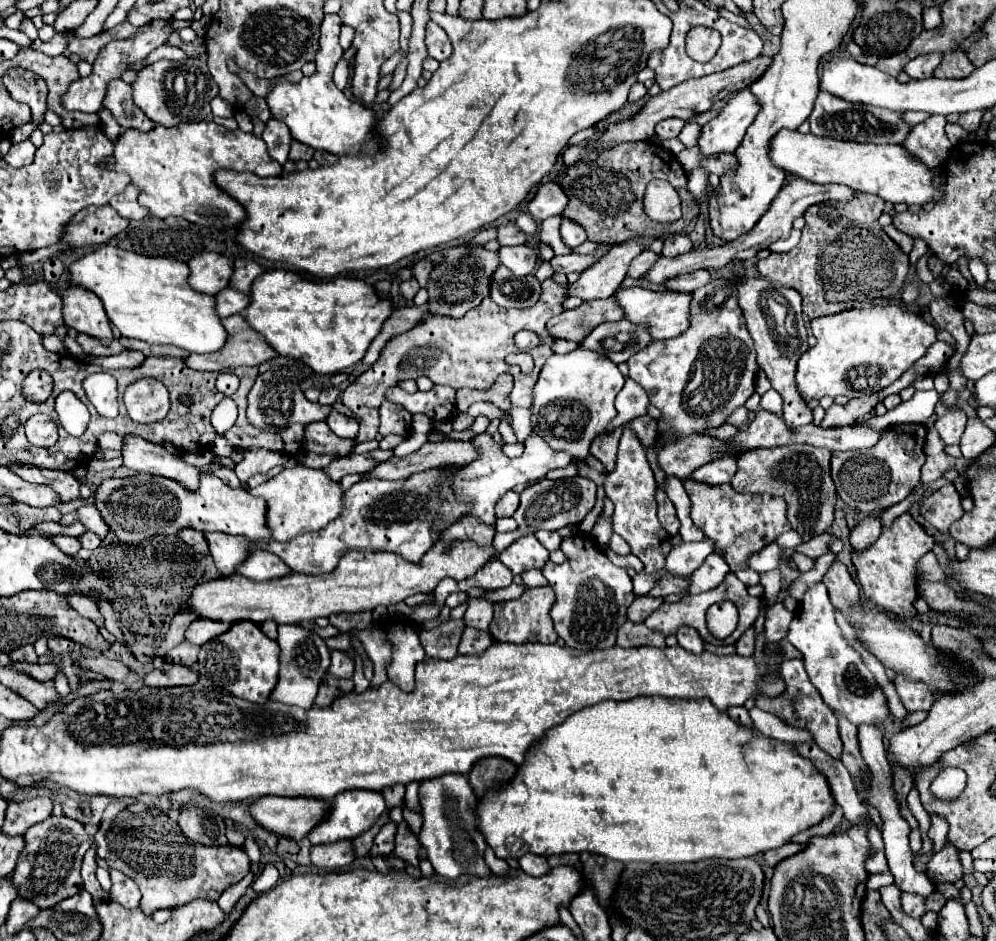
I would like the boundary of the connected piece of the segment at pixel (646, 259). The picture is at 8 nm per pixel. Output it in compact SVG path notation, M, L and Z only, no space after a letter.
M644 249L636 259L632 259L630 269L628 269L628 277L634 277L634 279L642 277L656 259L658 259L658 255L654 255L650 249Z

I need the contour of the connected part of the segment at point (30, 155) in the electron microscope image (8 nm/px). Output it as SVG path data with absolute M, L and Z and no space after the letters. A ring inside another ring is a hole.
M20 141L20 143L12 143L10 151L6 153L4 161L12 167L24 167L30 165L34 161L34 151L36 147L30 141Z

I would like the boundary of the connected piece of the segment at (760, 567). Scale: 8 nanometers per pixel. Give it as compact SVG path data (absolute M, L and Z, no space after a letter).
M770 543L768 547L764 547L764 551L756 553L750 557L748 565L754 571L766 571L766 569L776 569L782 563L782 547L778 543Z

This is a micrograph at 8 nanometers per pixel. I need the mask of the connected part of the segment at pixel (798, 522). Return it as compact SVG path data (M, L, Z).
M782 447L746 451L738 459L738 471L730 483L736 491L782 497L788 505L788 521L792 529L800 533L804 543L828 531L828 527L834 523L836 489L830 477L830 451Z

